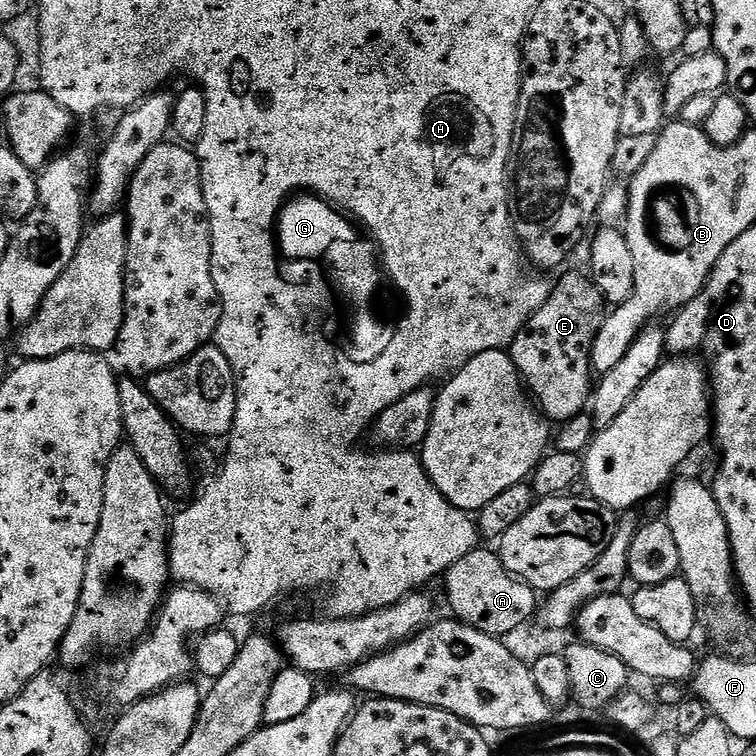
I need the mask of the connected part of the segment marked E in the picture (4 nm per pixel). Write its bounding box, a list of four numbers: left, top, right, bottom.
[510,272,605,421]

